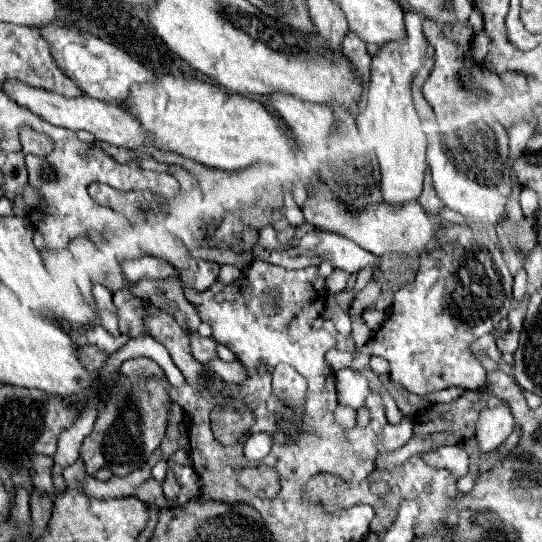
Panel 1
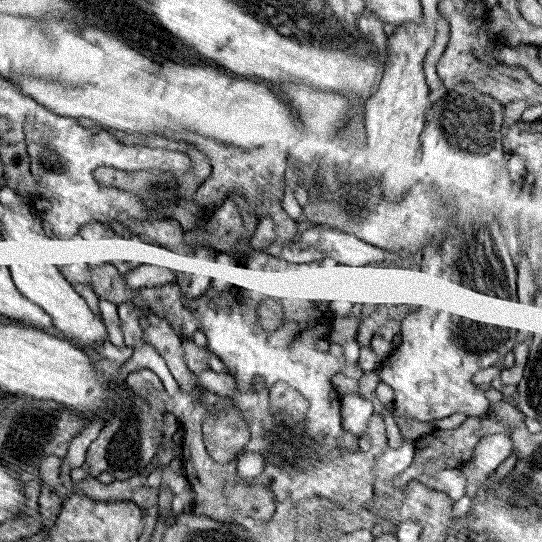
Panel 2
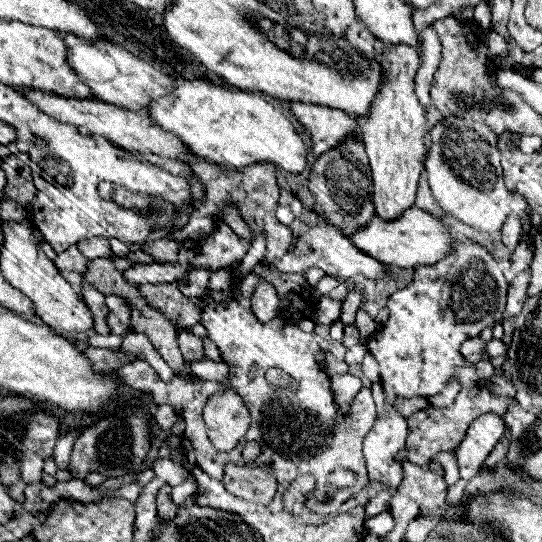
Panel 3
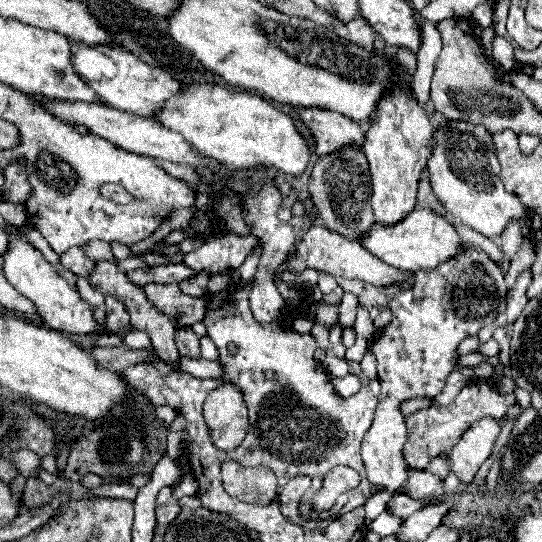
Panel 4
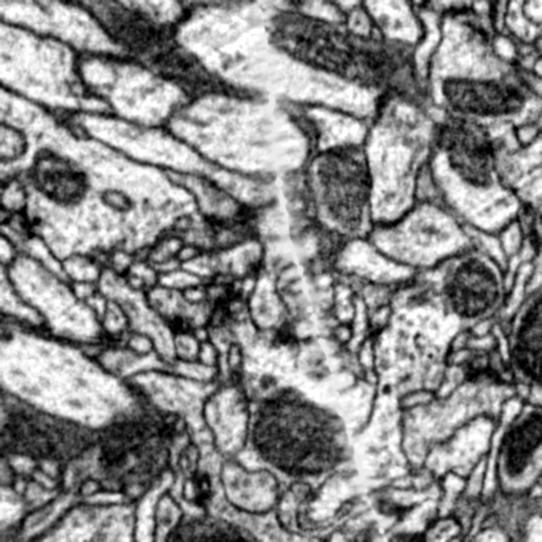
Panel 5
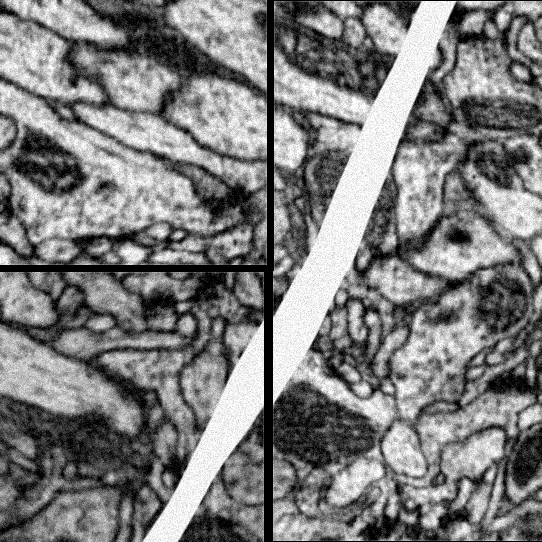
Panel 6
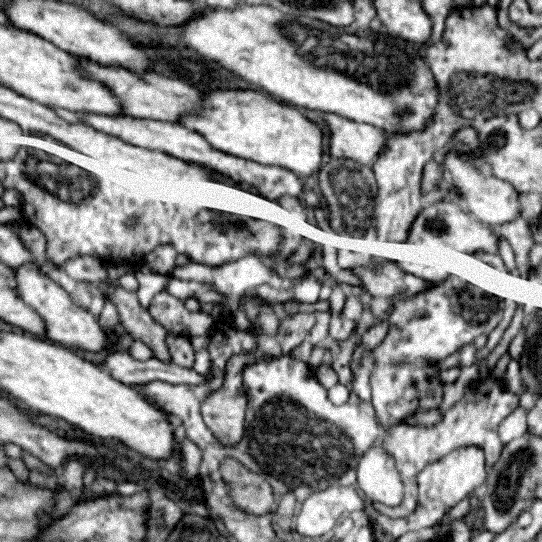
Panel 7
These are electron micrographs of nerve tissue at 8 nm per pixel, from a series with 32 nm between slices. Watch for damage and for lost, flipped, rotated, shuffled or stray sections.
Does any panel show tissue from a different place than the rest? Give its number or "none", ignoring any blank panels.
none

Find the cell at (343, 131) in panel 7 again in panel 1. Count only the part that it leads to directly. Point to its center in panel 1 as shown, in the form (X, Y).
(309, 122)

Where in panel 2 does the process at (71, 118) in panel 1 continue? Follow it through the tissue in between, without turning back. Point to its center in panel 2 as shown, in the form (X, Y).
(117, 110)

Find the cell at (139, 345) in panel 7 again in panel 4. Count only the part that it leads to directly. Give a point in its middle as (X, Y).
(136, 341)

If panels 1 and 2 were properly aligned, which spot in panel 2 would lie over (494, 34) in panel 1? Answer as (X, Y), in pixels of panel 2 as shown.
(508, 8)

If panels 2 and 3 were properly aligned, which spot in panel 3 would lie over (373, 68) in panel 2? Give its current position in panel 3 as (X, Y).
(364, 84)

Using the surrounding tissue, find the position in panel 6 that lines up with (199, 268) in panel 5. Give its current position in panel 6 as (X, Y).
(193, 246)

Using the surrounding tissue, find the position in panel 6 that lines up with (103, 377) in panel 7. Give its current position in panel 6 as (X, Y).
(57, 355)

